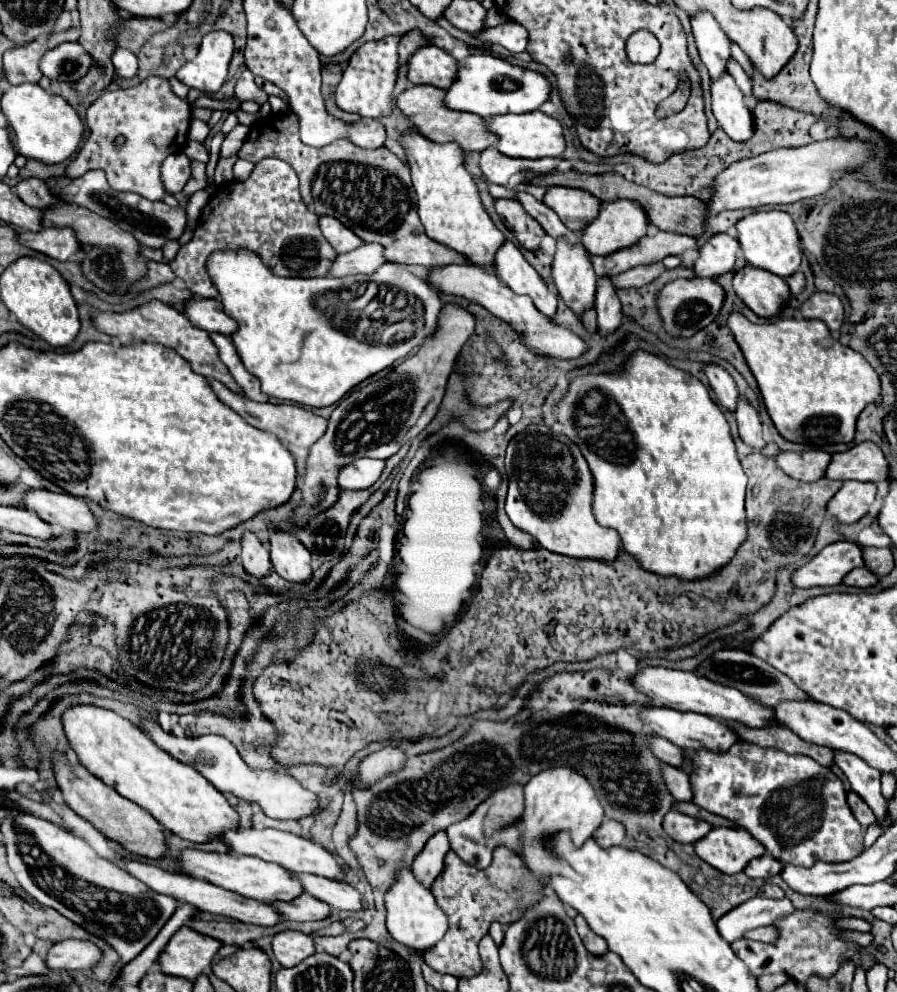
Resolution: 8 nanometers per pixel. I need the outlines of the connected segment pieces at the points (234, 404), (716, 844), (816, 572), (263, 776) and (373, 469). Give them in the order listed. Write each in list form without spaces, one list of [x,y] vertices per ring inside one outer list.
[[[209,379],[209,385],[213,389],[213,393],[233,411],[237,411],[245,421],[249,421],[253,427],[261,429],[261,431],[269,431],[273,435],[277,435],[285,445],[293,445],[293,447],[311,447],[327,429],[327,419],[311,413],[309,409],[303,409],[299,405],[293,403],[281,403],[281,405],[273,405],[273,403],[257,403],[251,399],[245,399],[245,395],[241,393],[233,393],[231,389],[227,389],[225,385],[221,385],[219,381]]]
[[[727,827],[711,829],[703,839],[695,841],[693,847],[705,863],[727,875],[741,873],[751,859],[765,853],[765,847],[745,829]]]
[[[835,541],[821,549],[809,563],[793,571],[791,579],[797,587],[837,585],[855,567],[861,567],[861,547],[853,541]]]
[[[143,717],[141,725],[147,731],[147,735],[157,745],[161,745],[161,749],[165,749],[175,759],[197,769],[221,793],[225,793],[225,795],[231,793],[231,795],[237,795],[249,803],[259,803],[261,809],[265,811],[265,815],[269,815],[273,819],[295,819],[295,821],[299,821],[303,817],[311,817],[315,813],[315,809],[319,807],[317,795],[305,791],[295,777],[281,773],[281,771],[273,771],[273,769],[251,769],[251,767],[247,767],[245,761],[241,761],[235,745],[231,741],[227,741],[225,737],[219,737],[219,735],[177,737],[173,733],[163,731],[161,725],[151,717]]]
[[[361,457],[353,461],[353,465],[345,465],[345,469],[341,469],[341,473],[337,475],[337,483],[343,489],[367,489],[379,479],[383,467],[385,461],[381,459]]]

